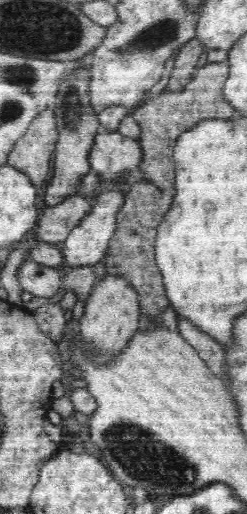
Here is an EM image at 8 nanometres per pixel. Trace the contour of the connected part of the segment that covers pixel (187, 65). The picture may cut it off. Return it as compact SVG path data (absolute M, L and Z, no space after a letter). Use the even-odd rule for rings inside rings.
M194 37L189 42L186 42L178 51L174 70L171 74L169 84L166 89L168 92L176 94L186 89L186 84L192 81L194 73L196 73L196 65L202 60L205 45Z

